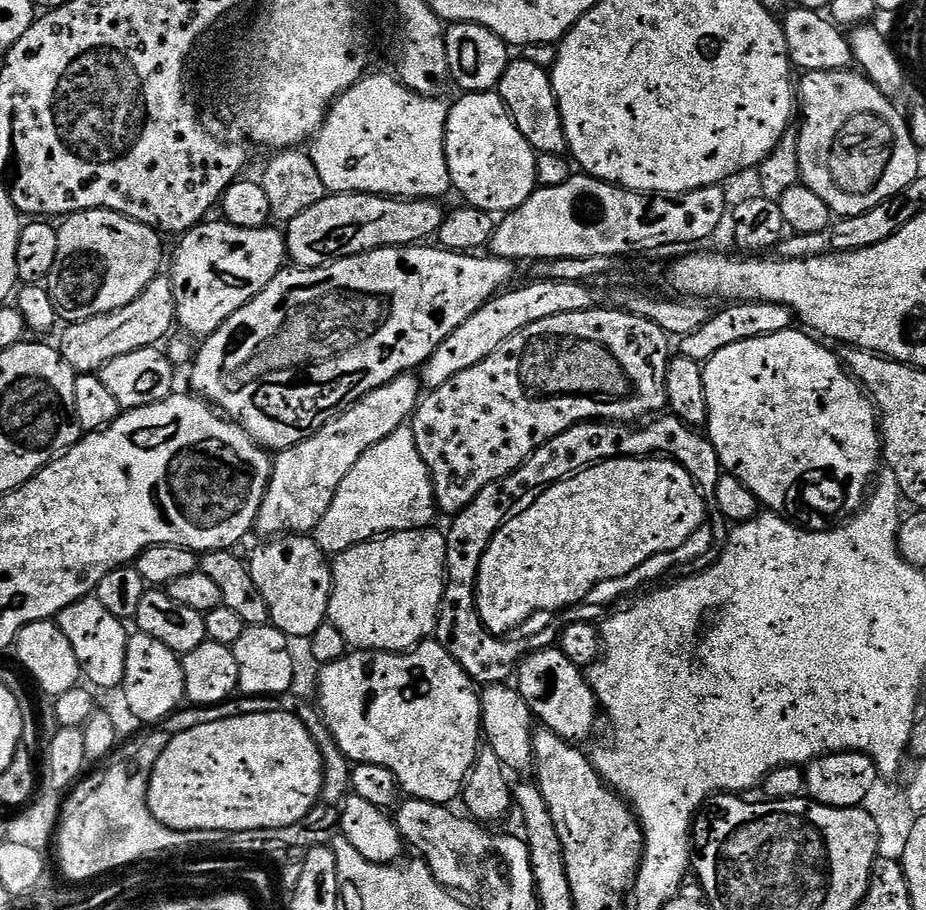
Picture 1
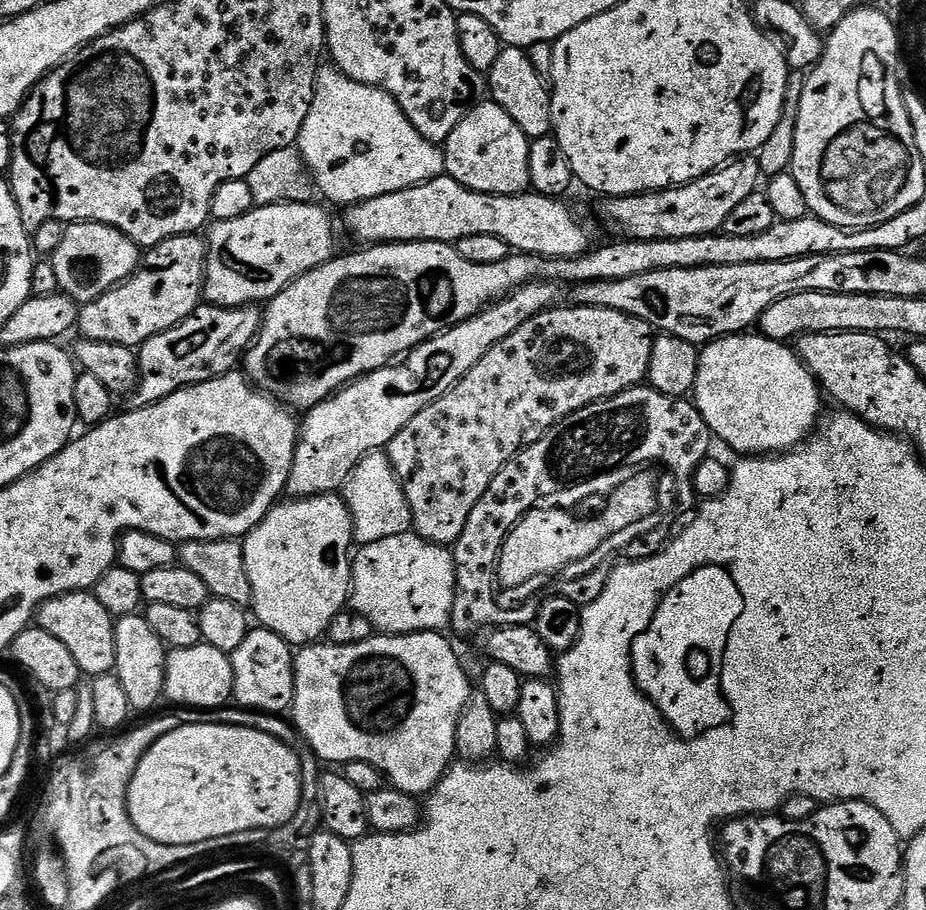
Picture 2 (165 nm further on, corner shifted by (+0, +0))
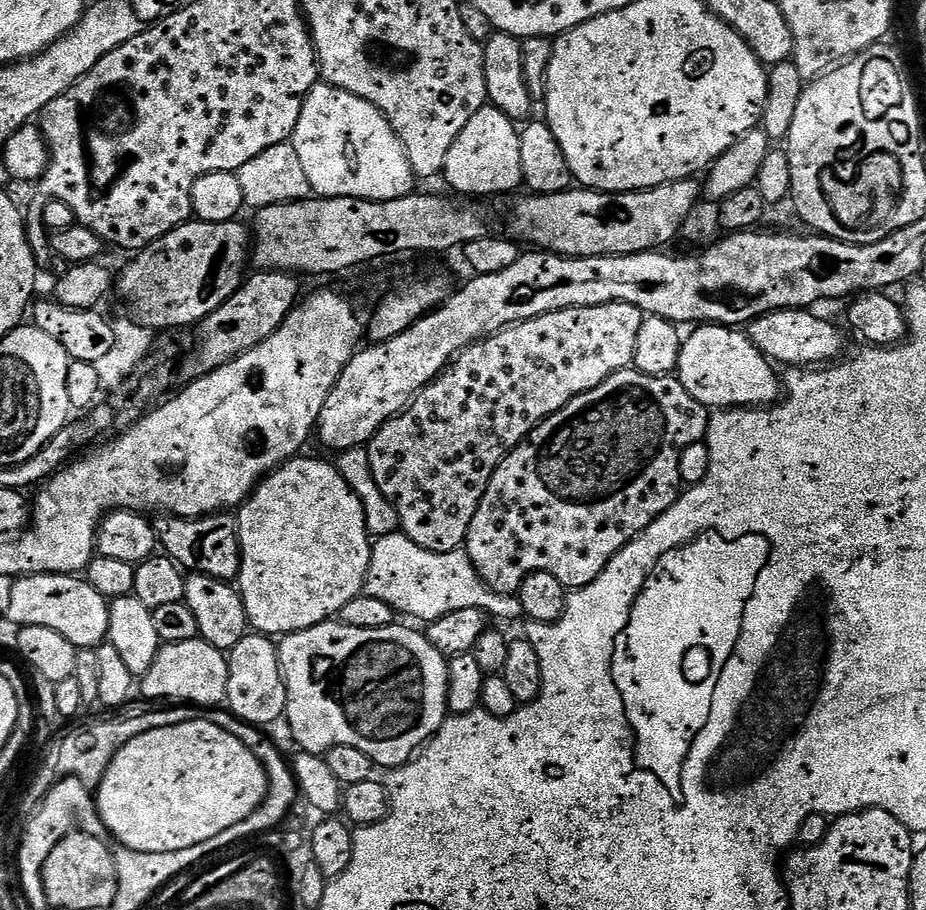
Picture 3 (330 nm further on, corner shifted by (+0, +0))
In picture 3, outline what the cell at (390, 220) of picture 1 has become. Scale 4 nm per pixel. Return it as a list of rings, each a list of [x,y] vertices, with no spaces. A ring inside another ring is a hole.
[[[689,178],[687,180],[675,180],[657,188],[643,188],[641,192],[593,192],[583,186],[576,186],[567,192],[559,192],[558,194],[546,194],[545,196],[523,195],[515,197],[517,200],[513,202],[512,213],[508,216],[508,224],[512,227],[513,232],[511,232],[511,235],[517,241],[523,242],[525,245],[528,243],[528,246],[541,252],[552,252],[556,256],[629,256],[639,252],[655,252],[667,249],[669,247],[667,244],[672,239],[676,240],[679,237],[683,222],[685,222],[686,216],[690,214],[690,210],[694,210],[696,204],[702,200],[702,184],[699,179]]]

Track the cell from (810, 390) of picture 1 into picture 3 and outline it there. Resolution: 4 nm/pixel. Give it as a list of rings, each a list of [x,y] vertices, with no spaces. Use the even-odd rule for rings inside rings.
[[[705,323],[687,333],[680,345],[676,372],[688,393],[709,410],[762,408],[781,399],[782,380],[767,356],[762,355],[743,331],[732,326]]]

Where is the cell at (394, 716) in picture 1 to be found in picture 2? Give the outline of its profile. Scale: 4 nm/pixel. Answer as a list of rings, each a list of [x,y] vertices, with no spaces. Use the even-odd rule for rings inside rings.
[[[411,632],[405,636],[389,636],[387,634],[374,634],[366,642],[358,642],[358,646],[338,646],[337,644],[330,644],[327,642],[313,642],[307,646],[301,647],[299,651],[295,653],[294,663],[296,666],[296,689],[294,690],[294,698],[292,699],[292,706],[290,709],[291,719],[294,721],[297,733],[302,737],[303,743],[307,747],[311,748],[315,752],[318,760],[323,762],[325,765],[328,763],[328,766],[343,766],[349,764],[352,760],[354,762],[366,762],[370,766],[374,766],[379,772],[381,777],[391,787],[394,787],[399,790],[399,792],[405,792],[407,796],[415,796],[417,798],[427,797],[428,793],[436,787],[436,783],[443,778],[444,773],[448,771],[450,765],[453,763],[454,757],[456,756],[456,731],[458,730],[458,718],[462,714],[462,710],[466,706],[468,701],[468,694],[470,691],[470,685],[468,685],[468,676],[464,673],[464,668],[460,665],[460,660],[456,657],[456,652],[452,649],[452,644],[450,641],[444,637],[444,634],[440,632]]]

